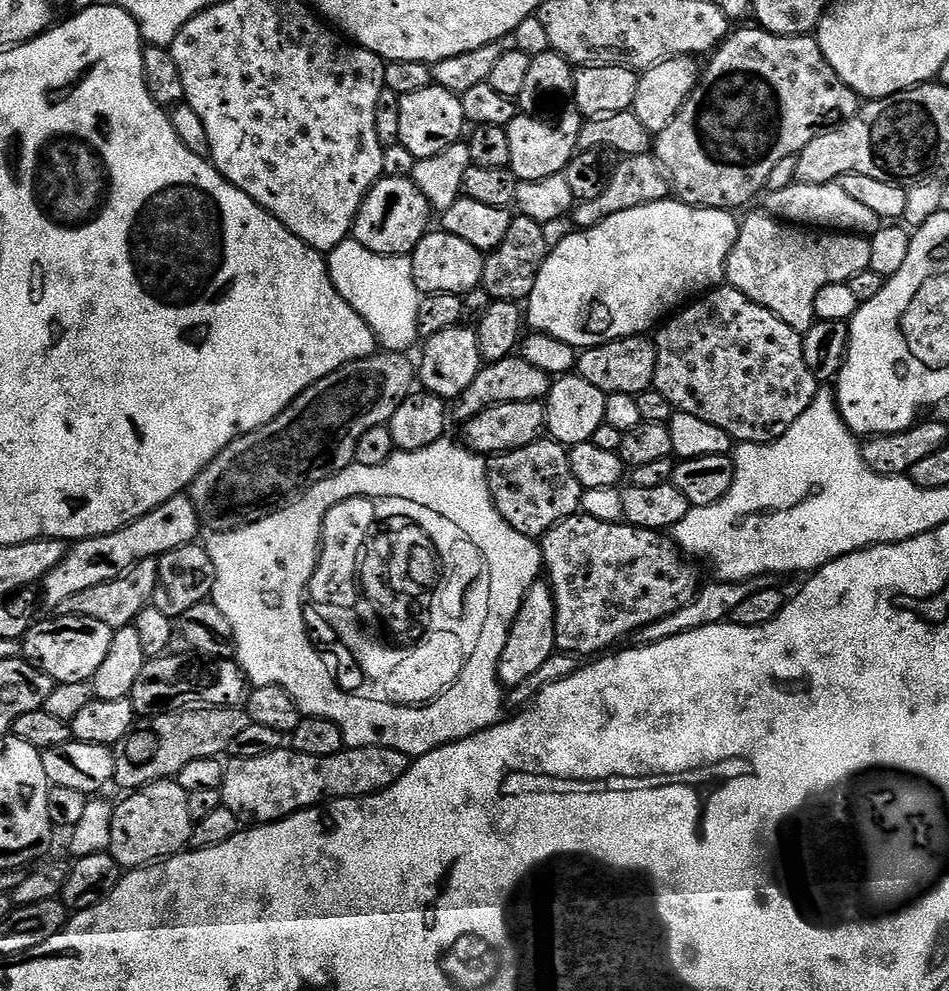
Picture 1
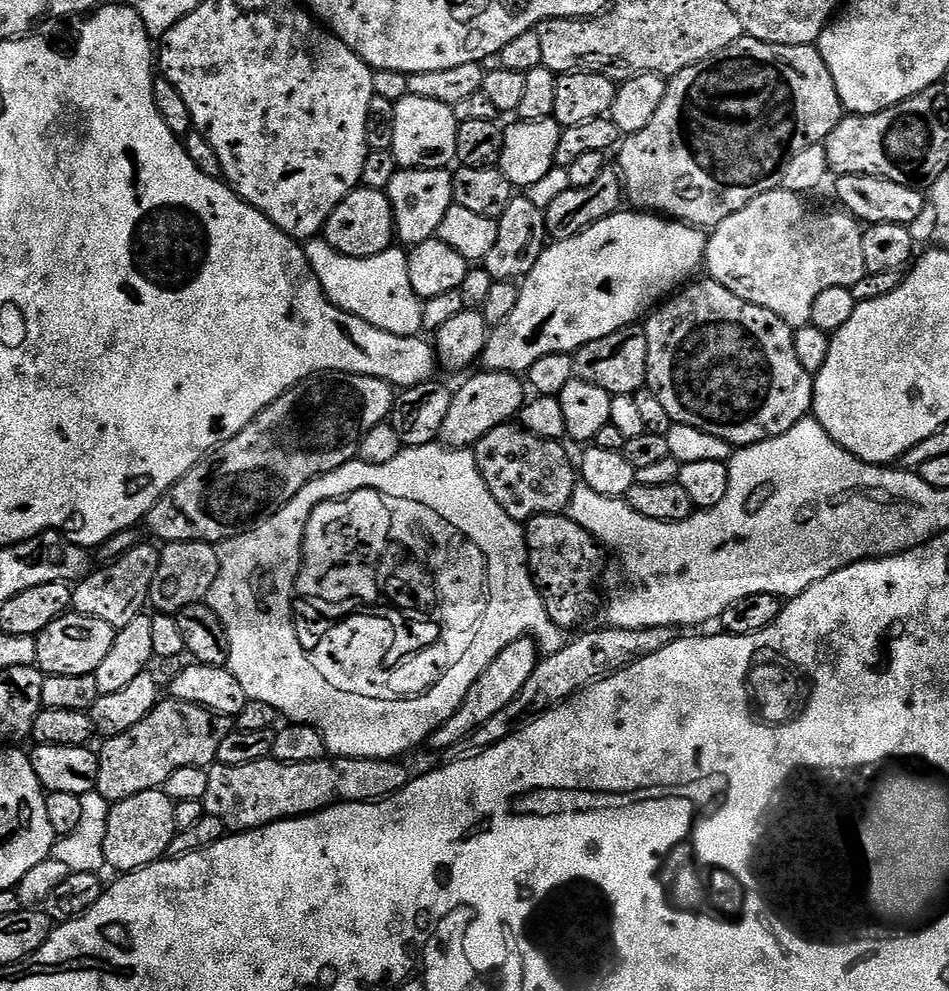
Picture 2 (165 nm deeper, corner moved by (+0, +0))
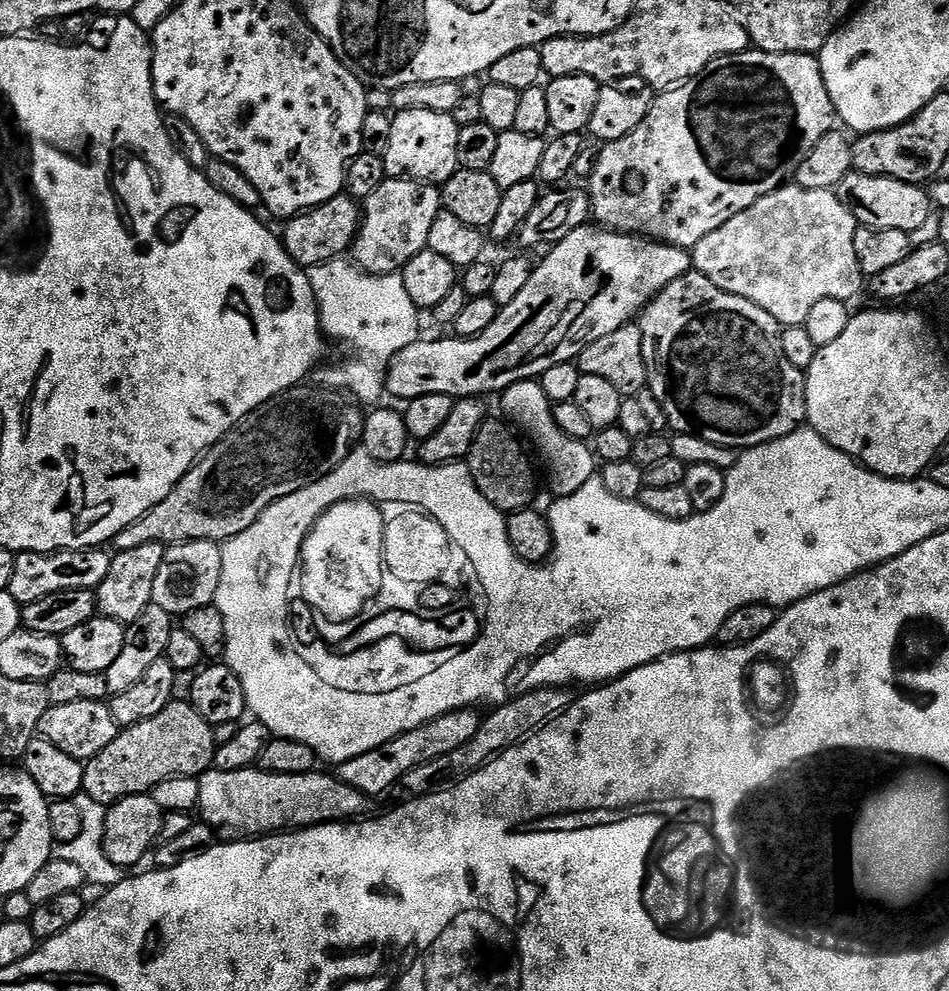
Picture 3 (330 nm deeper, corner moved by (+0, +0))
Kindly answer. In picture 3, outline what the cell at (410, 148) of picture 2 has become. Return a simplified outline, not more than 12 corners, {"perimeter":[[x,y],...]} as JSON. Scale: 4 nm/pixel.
{"perimeter":[[450,112],[392,116],[386,177],[444,185],[460,168]]}

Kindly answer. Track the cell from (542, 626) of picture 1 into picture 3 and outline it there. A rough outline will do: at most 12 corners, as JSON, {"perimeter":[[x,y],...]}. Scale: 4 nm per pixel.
{"perimeter":[[481,713],[442,714],[358,758],[346,786],[380,798],[414,766],[478,734]]}

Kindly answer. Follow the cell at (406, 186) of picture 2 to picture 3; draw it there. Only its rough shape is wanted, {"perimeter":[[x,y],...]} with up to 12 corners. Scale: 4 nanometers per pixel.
{"perimeter":[[385,178],[362,202],[357,268],[399,273],[427,249],[437,185]]}

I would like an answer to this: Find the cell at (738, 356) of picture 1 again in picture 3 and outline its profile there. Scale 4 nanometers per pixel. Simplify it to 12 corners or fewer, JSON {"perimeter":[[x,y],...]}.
{"perimeter":[[689,270],[644,305],[673,433],[743,450],[805,423],[762,306]]}

